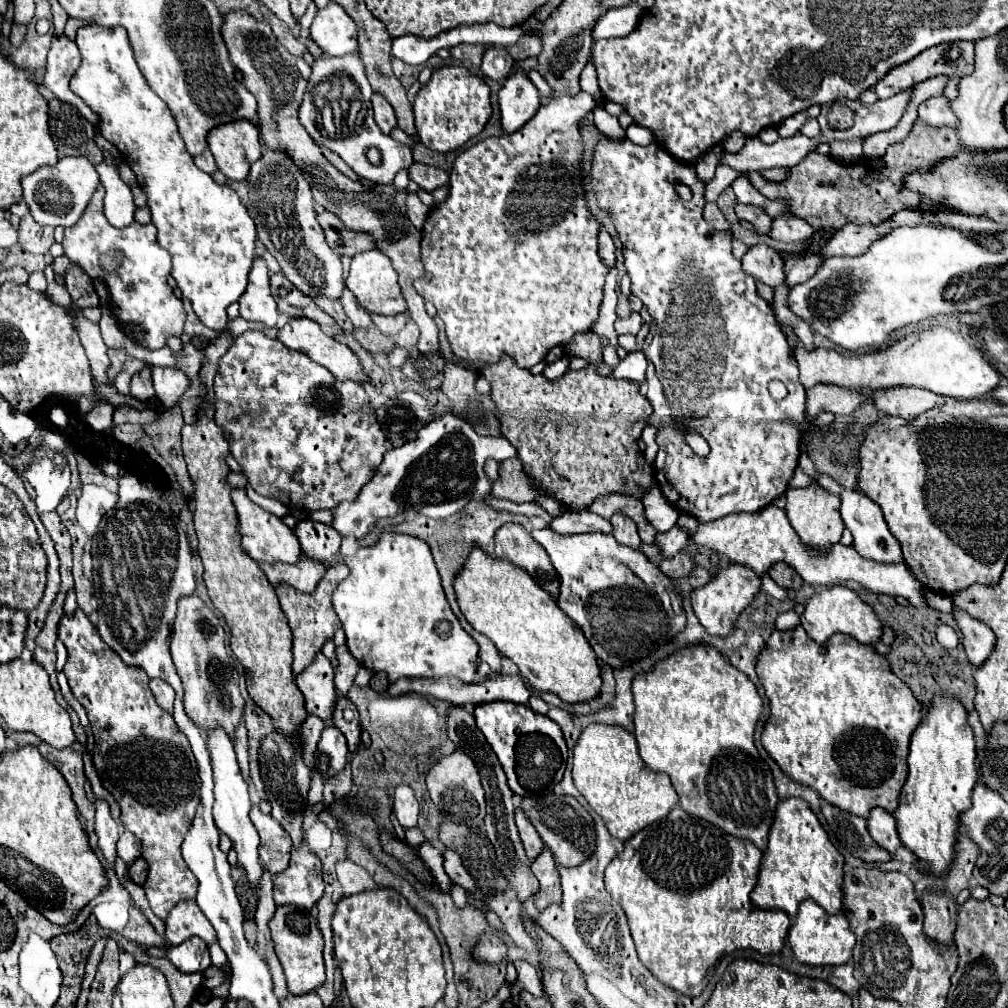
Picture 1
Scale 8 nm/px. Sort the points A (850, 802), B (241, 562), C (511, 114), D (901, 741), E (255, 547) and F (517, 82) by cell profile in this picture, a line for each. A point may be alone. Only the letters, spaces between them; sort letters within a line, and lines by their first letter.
A D
B
C F
E

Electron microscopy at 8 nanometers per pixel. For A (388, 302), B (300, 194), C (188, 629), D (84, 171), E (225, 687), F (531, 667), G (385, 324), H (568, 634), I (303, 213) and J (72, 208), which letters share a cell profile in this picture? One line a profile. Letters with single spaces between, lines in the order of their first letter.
A
B I
C E
D J
F H
G

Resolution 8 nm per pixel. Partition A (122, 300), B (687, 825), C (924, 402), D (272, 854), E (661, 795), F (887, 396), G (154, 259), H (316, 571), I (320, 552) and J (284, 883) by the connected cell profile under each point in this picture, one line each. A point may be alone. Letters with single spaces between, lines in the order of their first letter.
A G
B
C F
D
E
H
I
J

